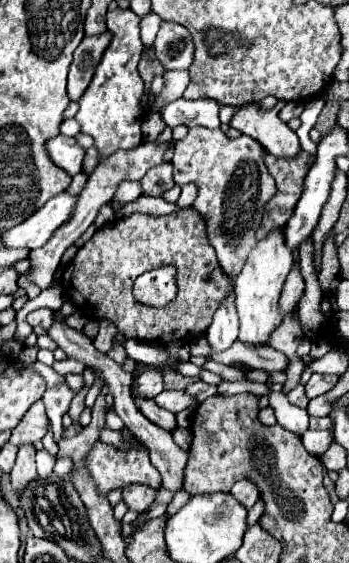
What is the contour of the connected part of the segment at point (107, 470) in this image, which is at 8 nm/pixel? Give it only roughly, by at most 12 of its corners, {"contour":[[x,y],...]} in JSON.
{"contour":[[125,427],[131,449],[97,441],[85,471],[99,495],[129,483],[161,489],[143,443]]}

